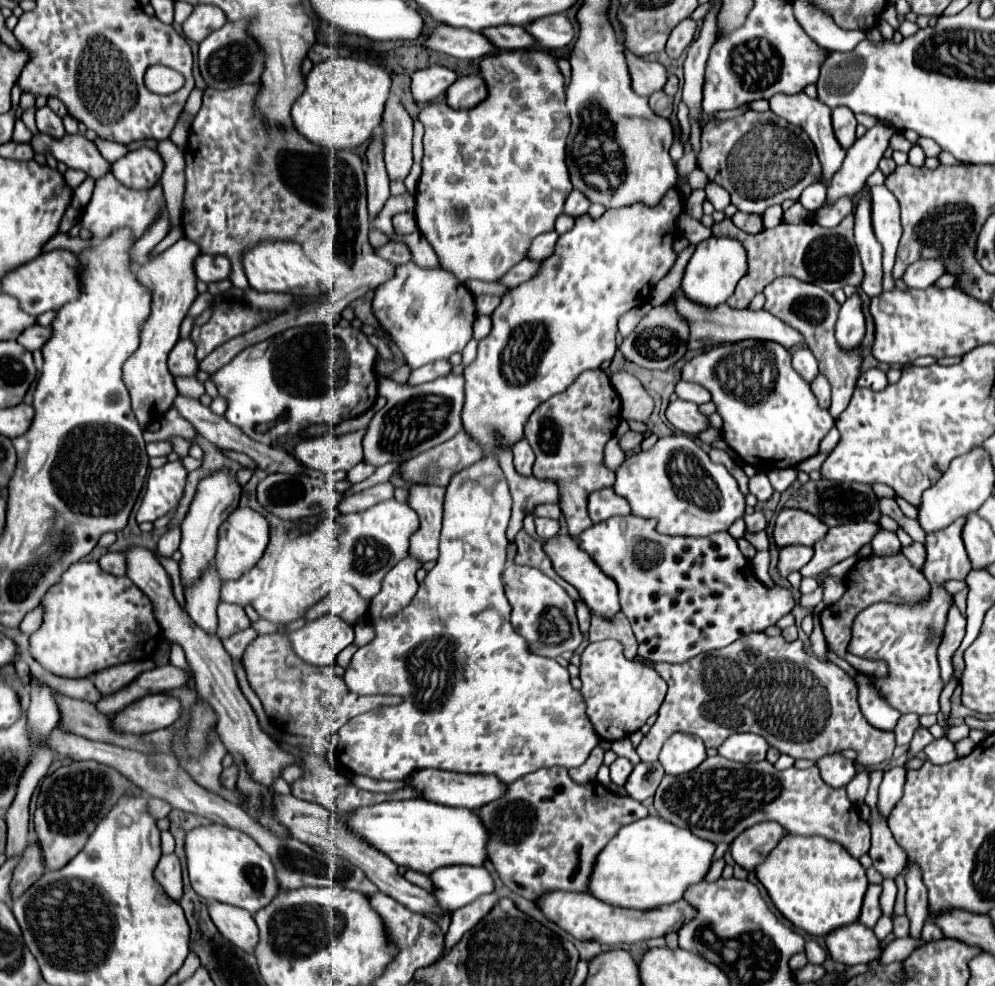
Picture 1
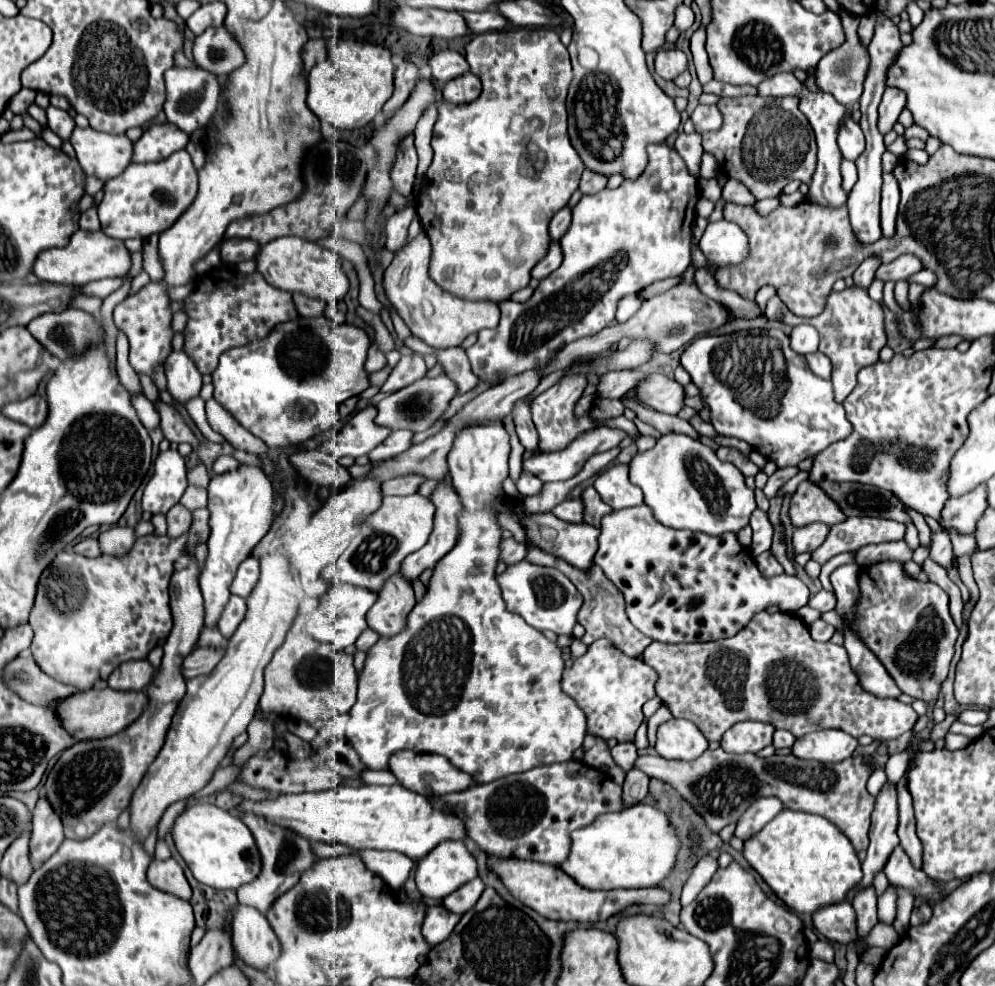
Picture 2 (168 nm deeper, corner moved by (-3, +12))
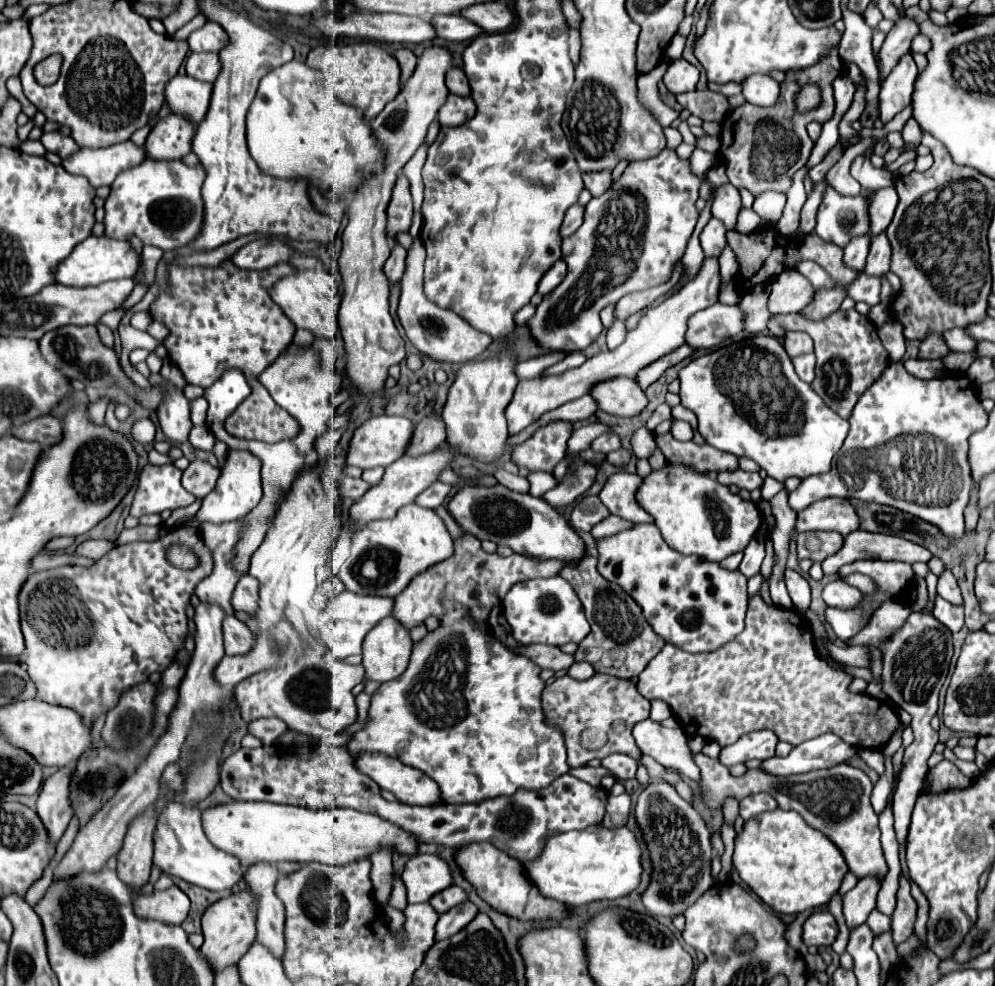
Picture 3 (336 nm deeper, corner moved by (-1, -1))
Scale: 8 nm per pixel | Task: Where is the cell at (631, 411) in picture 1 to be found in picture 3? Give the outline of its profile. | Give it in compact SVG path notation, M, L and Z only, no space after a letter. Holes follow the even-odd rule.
M671 433L657 435L659 449L671 465L685 465L695 469L697 473L719 473L719 471L735 471L737 457L731 453L723 453L713 449L711 445L697 445L693 441L677 441Z

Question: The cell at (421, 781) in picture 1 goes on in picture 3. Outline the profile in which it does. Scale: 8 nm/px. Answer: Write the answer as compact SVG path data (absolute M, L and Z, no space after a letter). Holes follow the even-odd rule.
M359 753L353 761L361 773L371 777L381 789L391 791L405 805L441 803L441 793L437 793L431 777L385 753Z

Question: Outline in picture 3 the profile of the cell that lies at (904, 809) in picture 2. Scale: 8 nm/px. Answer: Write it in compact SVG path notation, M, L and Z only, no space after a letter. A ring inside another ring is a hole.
M913 611L905 627L883 645L883 681L885 681L883 691L891 701L895 701L895 705L899 705L911 715L911 729L915 735L915 741L905 749L901 777L897 783L897 791L893 795L895 833L899 843L905 843L909 817L915 799L923 789L925 773L929 771L927 759L933 753L933 747L937 745L937 731L931 729L929 721L937 713L937 699L947 677L951 657L953 657L953 643L949 629L945 629L945 625L941 625L933 615L923 615L917 611Z

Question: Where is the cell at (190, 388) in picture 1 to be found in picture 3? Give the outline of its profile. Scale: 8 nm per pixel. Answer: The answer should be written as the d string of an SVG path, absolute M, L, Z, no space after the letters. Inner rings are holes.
M201 425L201 427L193 427L193 429L191 429L189 443L191 443L195 449L211 451L213 445L215 445L215 437L213 437L213 433L209 433L209 427L207 427L207 425Z

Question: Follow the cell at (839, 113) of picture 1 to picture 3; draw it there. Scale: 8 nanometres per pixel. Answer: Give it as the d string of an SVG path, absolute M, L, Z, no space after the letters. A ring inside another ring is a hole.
M857 157L851 165L851 175L861 183L863 191L879 191L895 183L895 175L887 169L875 169L869 159Z

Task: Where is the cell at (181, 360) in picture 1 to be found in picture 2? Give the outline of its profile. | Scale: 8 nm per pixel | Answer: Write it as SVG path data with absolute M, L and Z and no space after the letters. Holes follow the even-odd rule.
M185 350L171 352L165 364L165 376L169 392L181 404L187 402L187 396L197 396L201 390L201 372Z

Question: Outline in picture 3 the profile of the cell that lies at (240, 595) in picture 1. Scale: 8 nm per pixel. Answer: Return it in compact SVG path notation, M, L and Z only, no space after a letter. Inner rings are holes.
M243 575L233 591L233 609L255 613L259 609L259 581L253 575Z

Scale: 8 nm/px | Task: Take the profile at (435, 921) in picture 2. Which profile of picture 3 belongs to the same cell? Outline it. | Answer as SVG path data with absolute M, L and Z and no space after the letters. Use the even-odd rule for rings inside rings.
M463 901L461 905L449 909L447 913L443 913L437 921L437 935L435 939L441 941L445 937L451 937L453 933L457 933L459 929L463 929L467 923L471 923L475 919L475 915L479 913L477 905L473 905L471 901Z

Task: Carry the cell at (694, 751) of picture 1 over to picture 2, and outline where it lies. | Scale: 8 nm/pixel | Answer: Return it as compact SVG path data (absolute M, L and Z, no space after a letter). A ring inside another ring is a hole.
M671 718L659 726L655 750L669 760L693 760L707 750L707 740L691 720Z

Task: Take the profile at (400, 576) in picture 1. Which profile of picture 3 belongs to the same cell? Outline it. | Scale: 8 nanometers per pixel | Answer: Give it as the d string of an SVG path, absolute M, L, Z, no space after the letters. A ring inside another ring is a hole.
M387 617L369 631L363 645L365 677L377 683L387 683L405 673L411 657L413 641L407 629L401 629L393 617Z

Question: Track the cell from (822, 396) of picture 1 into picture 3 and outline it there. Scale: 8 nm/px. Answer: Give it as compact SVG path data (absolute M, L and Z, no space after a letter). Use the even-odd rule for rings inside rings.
M805 353L805 355L793 357L791 361L793 361L795 369L797 369L797 375L799 375L803 381L811 383L811 379L813 379L813 375L815 375L815 357L813 357L813 353Z

